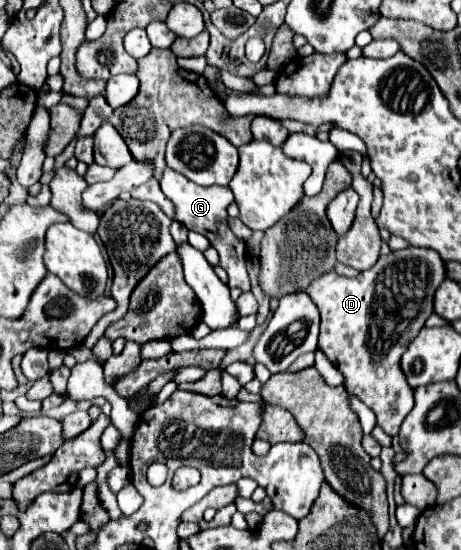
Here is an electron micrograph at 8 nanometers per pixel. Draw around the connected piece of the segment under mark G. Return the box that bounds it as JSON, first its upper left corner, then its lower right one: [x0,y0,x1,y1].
[160,169,250,291]

